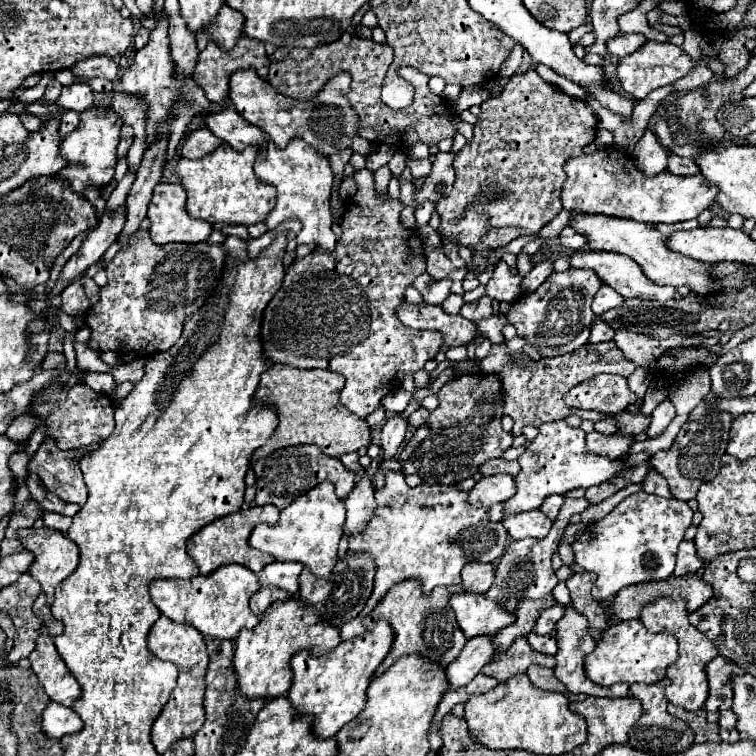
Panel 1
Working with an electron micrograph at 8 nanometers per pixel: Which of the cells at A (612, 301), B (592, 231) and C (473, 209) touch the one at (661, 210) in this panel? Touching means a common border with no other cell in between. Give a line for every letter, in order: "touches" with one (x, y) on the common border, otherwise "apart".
A: apart
B: touches (620, 217)
C: touches (566, 176)

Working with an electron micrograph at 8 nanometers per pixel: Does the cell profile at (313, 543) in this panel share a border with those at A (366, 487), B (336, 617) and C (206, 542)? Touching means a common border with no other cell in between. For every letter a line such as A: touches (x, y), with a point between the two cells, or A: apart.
A: touches (345, 514)
B: touches (316, 575)
C: touches (252, 531)

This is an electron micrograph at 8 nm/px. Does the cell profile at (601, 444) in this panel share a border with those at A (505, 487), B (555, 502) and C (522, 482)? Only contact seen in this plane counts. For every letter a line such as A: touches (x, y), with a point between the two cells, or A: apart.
A: apart
B: apart
C: touches (599, 454)

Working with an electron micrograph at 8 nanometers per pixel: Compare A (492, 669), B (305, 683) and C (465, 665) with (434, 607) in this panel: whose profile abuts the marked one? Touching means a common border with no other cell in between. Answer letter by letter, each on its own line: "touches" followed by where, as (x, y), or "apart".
A: apart
B: touches (392, 643)
C: touches (458, 653)

